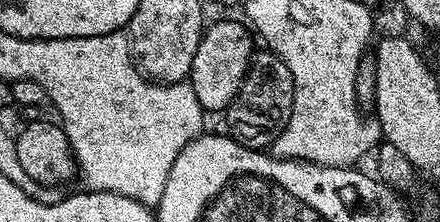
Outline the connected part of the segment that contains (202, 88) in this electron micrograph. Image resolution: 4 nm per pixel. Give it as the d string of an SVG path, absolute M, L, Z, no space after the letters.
M218 20L211 28L209 25L203 31L200 46L196 46L188 83L190 89L196 94L203 113L225 113L229 109L230 103L236 98L242 80L250 68L250 61L254 59L255 37L251 29L245 23L242 24L236 20Z

